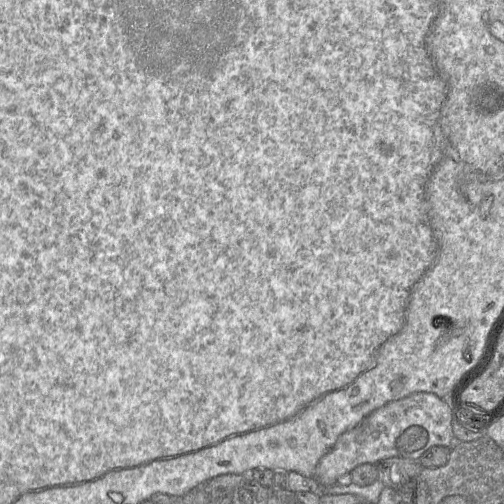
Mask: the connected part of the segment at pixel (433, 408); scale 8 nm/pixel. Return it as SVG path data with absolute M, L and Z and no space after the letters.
M413 393L374 410L357 426L340 435L318 462L314 478L323 489L328 488L360 464L377 464L392 457L419 460L431 447L451 447L454 442L452 409L449 405L434 393Z

